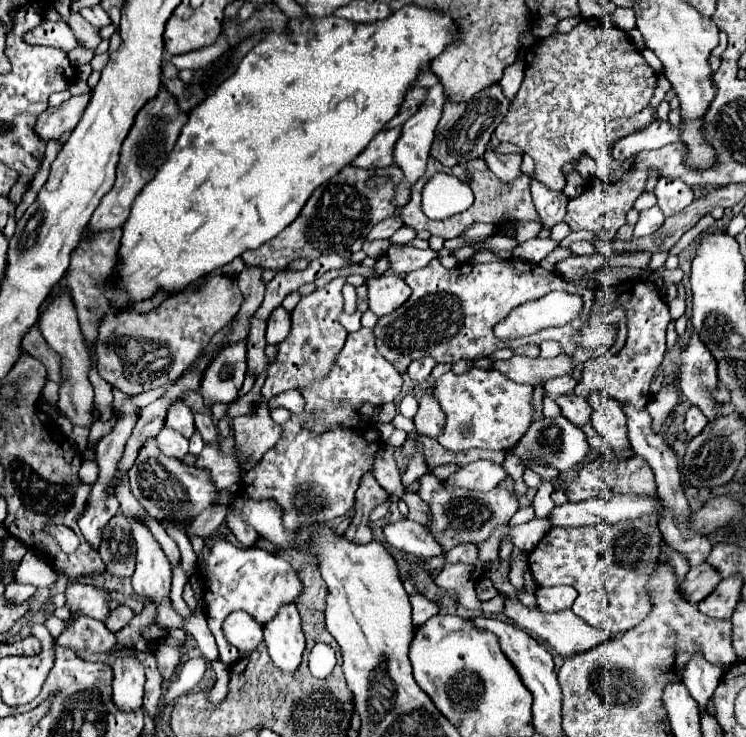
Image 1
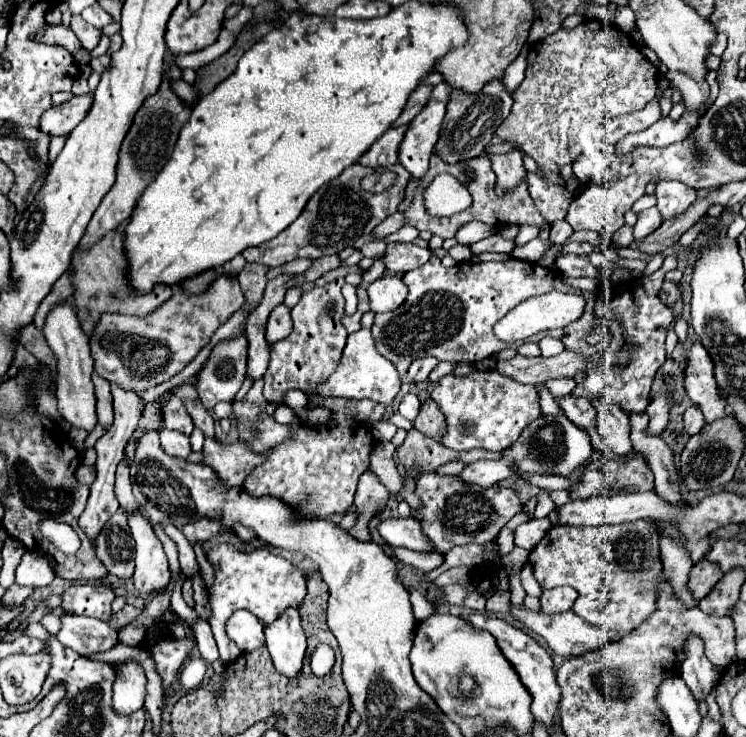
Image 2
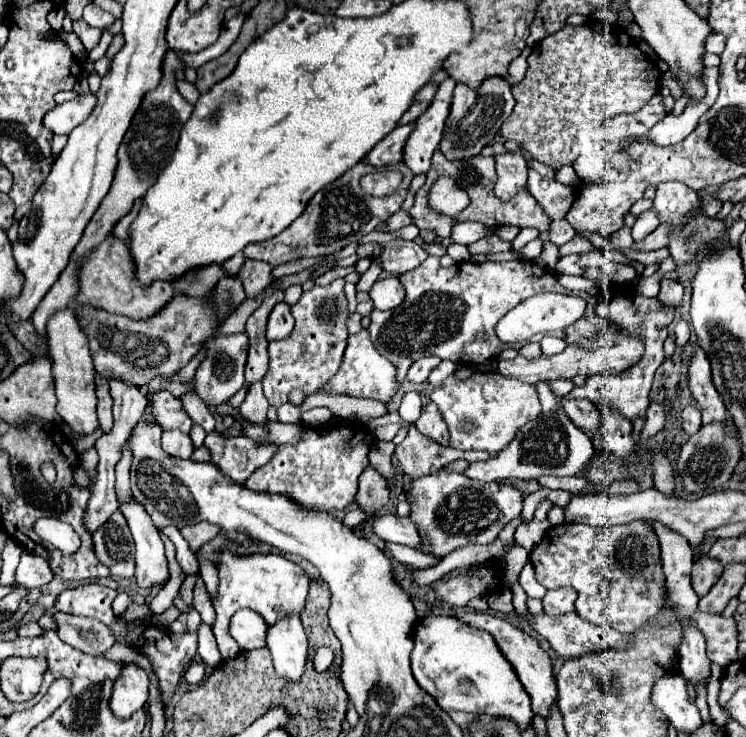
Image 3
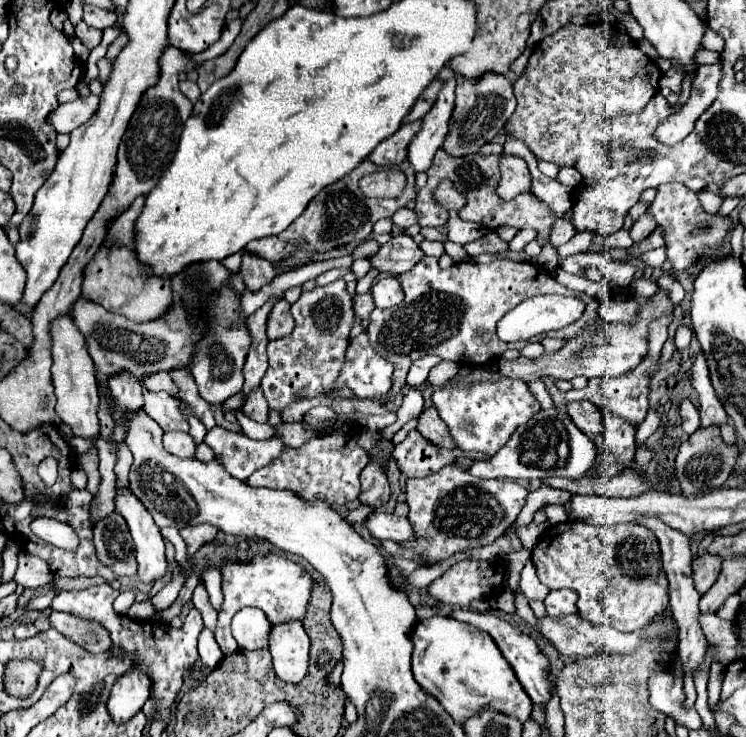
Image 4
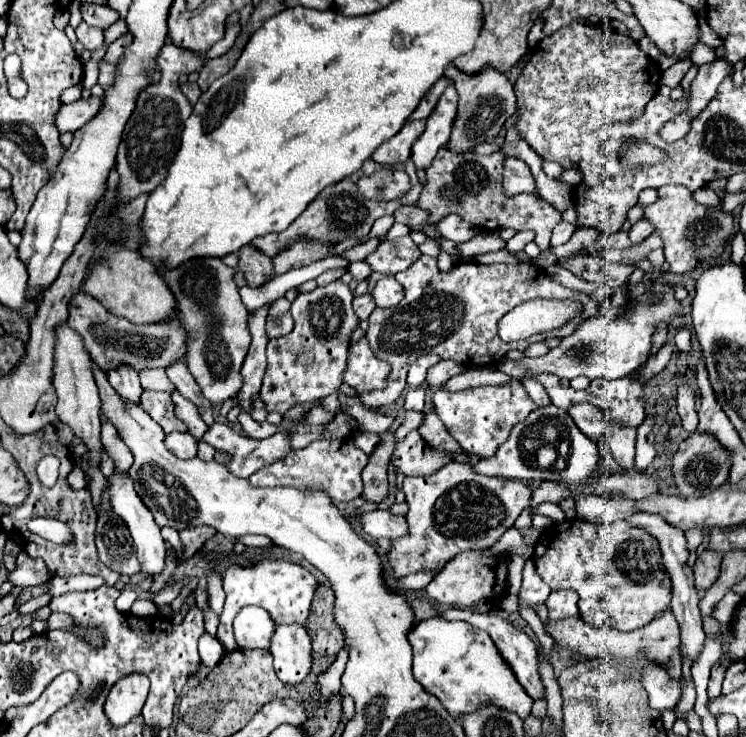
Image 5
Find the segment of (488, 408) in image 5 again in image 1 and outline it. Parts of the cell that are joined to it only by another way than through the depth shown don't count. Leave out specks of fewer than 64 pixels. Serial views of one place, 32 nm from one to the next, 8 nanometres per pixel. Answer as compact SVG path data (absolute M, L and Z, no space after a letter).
M470 368L464 374L454 374L446 372L436 380L434 386L434 396L438 398L444 414L446 414L446 424L440 436L436 440L448 448L448 450L470 450L470 448L488 448L488 450L512 450L520 436L524 436L524 430L528 430L528 424L532 422L532 406L530 406L530 396L532 396L532 386L528 384L516 384L512 380L506 380L506 376L500 376L496 370L482 370L482 368Z

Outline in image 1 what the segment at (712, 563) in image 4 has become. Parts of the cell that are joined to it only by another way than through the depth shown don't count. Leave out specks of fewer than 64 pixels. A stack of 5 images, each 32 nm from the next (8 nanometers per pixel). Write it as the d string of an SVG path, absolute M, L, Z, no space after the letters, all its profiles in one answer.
M708 562L700 564L698 568L692 568L688 572L688 576L684 578L684 584L680 584L680 592L686 596L688 602L698 604L700 600L704 600L706 596L710 596L716 588L716 584L720 584L720 574L716 570L712 570L712 566Z

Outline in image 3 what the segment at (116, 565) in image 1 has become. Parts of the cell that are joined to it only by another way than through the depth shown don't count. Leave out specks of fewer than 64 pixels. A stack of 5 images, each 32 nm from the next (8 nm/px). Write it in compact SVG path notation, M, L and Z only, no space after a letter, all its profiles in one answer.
M118 510L112 514L104 526L96 530L94 536L94 550L98 560L110 570L112 576L118 578L132 578L134 576L134 548L132 548L132 534L126 524L124 514Z

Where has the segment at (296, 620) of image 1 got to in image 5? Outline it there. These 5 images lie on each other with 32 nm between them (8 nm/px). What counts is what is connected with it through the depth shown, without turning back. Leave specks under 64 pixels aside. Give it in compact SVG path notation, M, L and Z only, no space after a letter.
M276 626L270 652L280 680L288 684L300 684L308 676L312 664L312 644L304 626Z

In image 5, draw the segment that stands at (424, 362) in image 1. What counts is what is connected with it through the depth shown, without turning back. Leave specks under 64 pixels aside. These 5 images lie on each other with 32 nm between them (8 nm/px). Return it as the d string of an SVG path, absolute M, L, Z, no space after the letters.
M424 354L424 356L420 356L416 362L412 362L410 372L408 372L408 386L410 386L410 388L422 386L424 380L426 380L428 368L432 368L438 360L440 360L440 358L438 358L436 354Z

